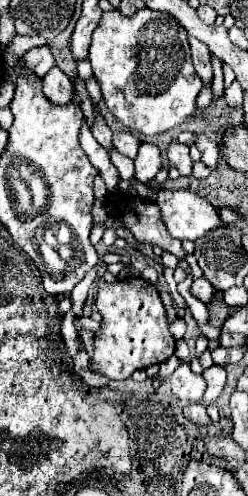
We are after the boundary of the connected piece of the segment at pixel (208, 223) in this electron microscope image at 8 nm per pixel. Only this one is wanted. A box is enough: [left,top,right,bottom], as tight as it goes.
[156,190,222,240]

